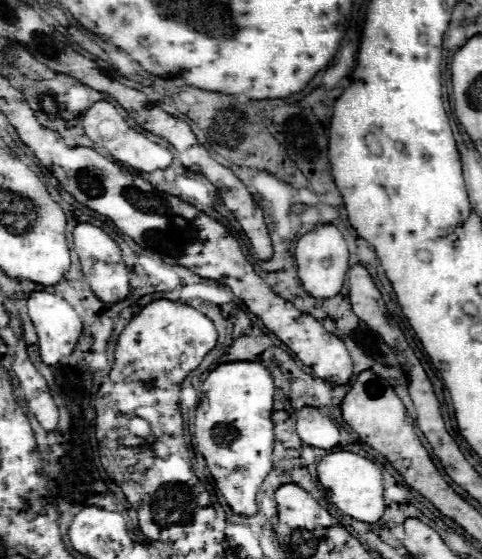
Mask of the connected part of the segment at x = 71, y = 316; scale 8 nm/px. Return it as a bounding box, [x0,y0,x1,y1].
[29,292,81,366]

